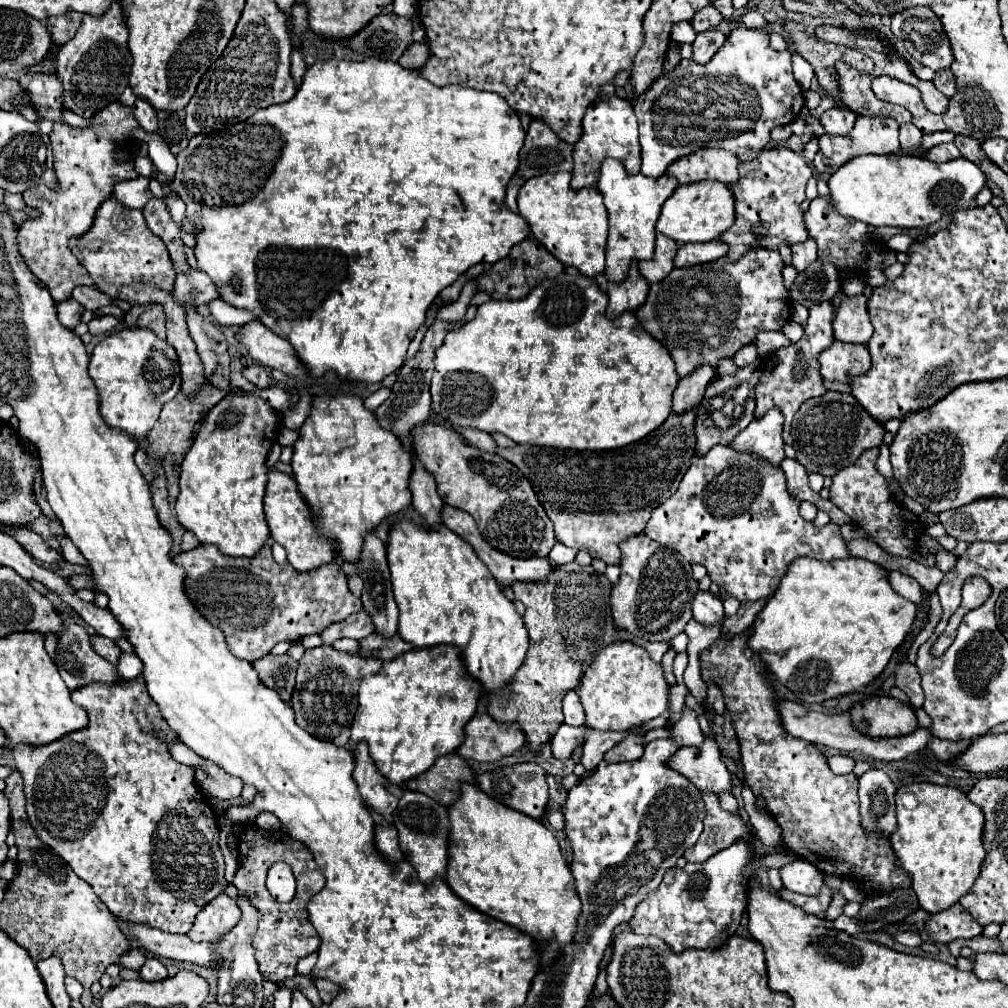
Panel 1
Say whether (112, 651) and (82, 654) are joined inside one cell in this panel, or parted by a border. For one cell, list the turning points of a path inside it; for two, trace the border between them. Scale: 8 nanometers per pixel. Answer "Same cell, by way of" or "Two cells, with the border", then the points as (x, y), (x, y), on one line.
Two cells, with the border (90, 636), (90, 647), (99, 656), (101, 656), (102, 659), (108, 660), (109, 662), (111, 662), (111, 664), (116, 665)

